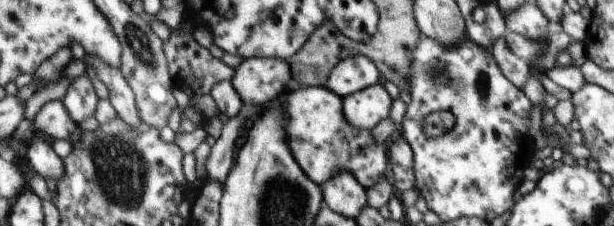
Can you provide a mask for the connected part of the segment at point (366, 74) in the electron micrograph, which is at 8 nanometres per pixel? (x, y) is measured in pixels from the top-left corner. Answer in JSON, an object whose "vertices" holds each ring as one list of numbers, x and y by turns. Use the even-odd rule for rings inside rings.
{"vertices":[[355,55,337,63,329,74,326,88,344,98,380,82,382,76,375,63,364,55]]}

